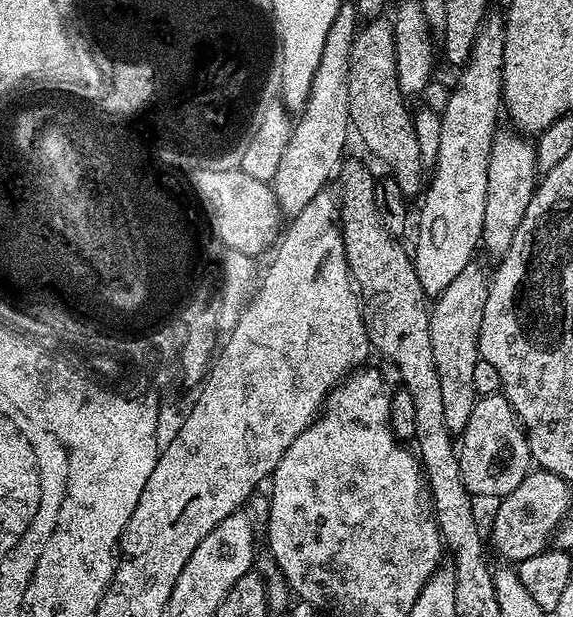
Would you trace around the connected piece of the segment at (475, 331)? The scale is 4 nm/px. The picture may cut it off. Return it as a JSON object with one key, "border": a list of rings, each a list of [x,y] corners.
{"border":[[[478,263],[465,267],[445,291],[441,291],[434,298],[429,312],[429,343],[433,343],[433,363],[437,363],[437,375],[441,379],[441,404],[445,407],[445,423],[448,431],[453,435],[462,434],[465,423],[469,423],[469,415],[473,415],[473,407],[477,394],[473,387],[473,370],[481,360],[479,355],[479,336],[481,335],[481,319],[485,315],[485,299],[487,298],[488,274],[483,274],[483,269]]]}

